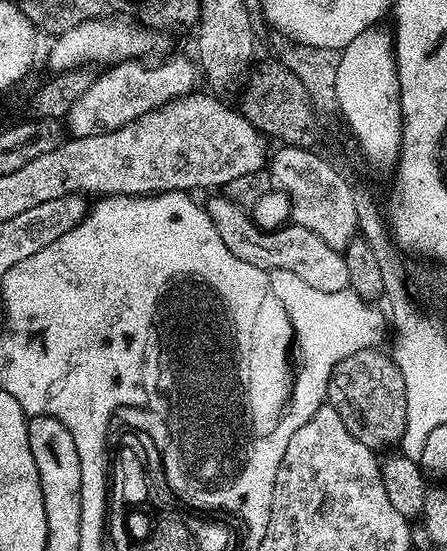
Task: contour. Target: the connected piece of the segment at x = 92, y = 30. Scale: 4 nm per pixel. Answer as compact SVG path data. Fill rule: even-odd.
M98 17L91 21L83 21L83 25L75 25L75 29L67 29L61 35L56 36L56 38L52 40L53 48L49 51L49 67L53 70L53 73L71 71L75 67L94 65L93 63L112 65L114 63L125 63L129 59L140 60L142 57L149 57L145 55L152 53L153 46L157 43L156 38L158 38L149 27L138 25L136 22L130 21L125 17L117 17L121 19L105 18L106 17Z

